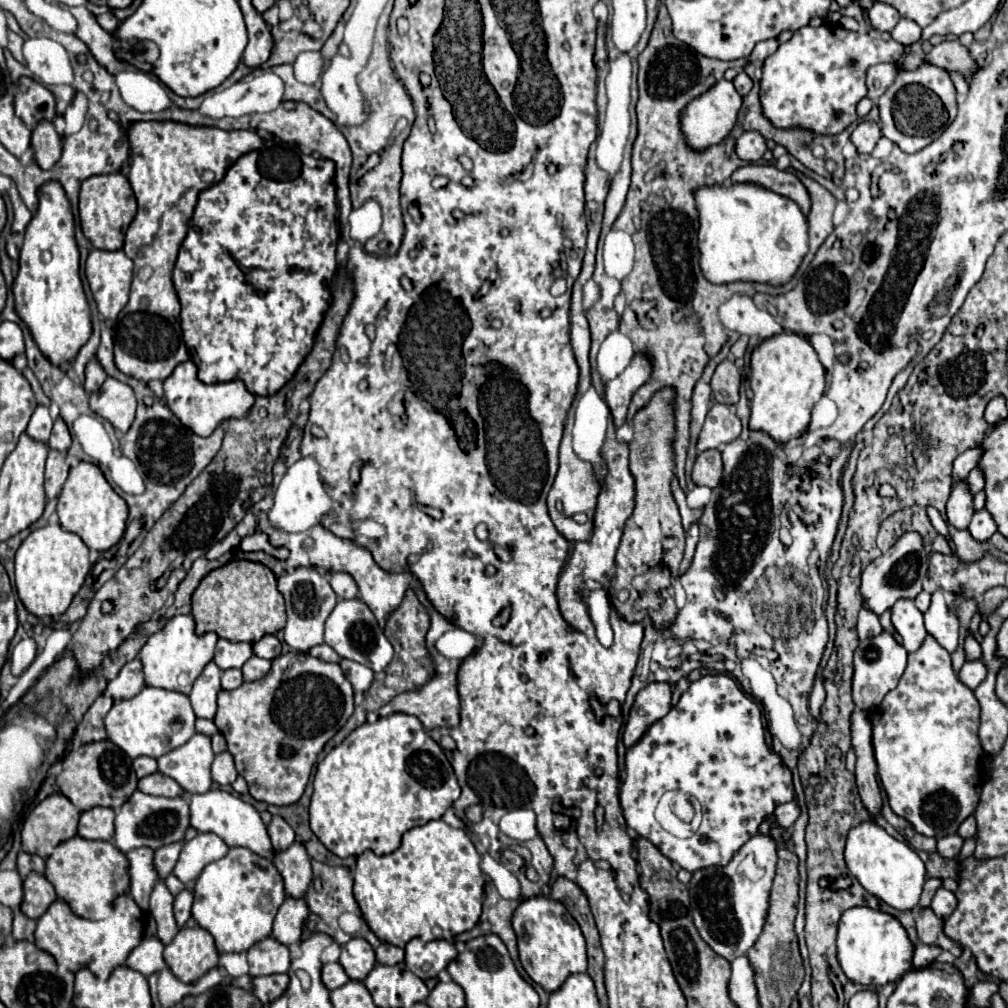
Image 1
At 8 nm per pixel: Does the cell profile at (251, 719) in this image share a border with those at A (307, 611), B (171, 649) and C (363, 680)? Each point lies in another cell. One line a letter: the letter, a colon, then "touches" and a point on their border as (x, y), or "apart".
A: touches (299, 651)
B: apart
C: touches (346, 677)

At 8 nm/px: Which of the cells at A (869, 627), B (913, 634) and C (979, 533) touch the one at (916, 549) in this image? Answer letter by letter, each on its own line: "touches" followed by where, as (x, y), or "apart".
A: touches (871, 610)
B: touches (901, 599)
C: apart

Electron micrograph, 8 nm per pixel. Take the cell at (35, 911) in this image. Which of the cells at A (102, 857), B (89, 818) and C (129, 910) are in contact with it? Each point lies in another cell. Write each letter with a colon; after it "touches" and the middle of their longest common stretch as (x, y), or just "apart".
A: touches (51, 885)
B: apart
C: touches (46, 909)

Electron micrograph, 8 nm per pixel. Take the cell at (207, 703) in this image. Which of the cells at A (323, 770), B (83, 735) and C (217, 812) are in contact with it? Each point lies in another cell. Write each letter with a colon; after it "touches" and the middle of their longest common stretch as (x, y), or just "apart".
A: apart
B: apart
C: apart

